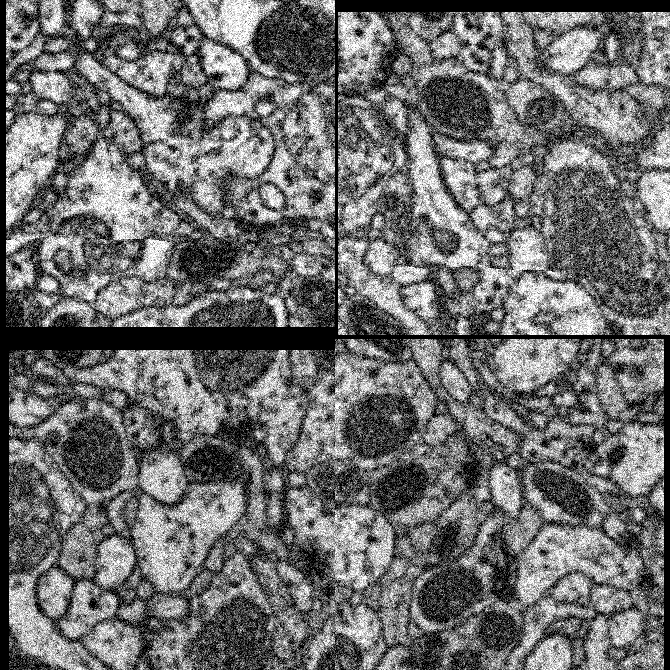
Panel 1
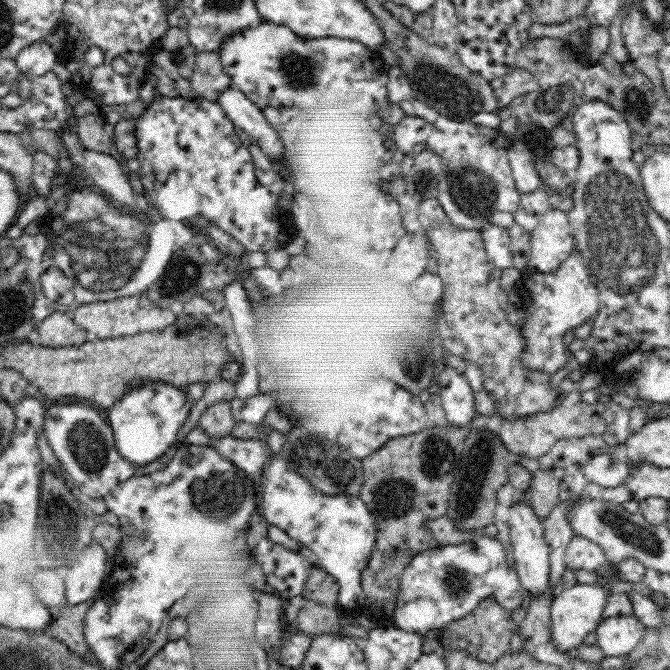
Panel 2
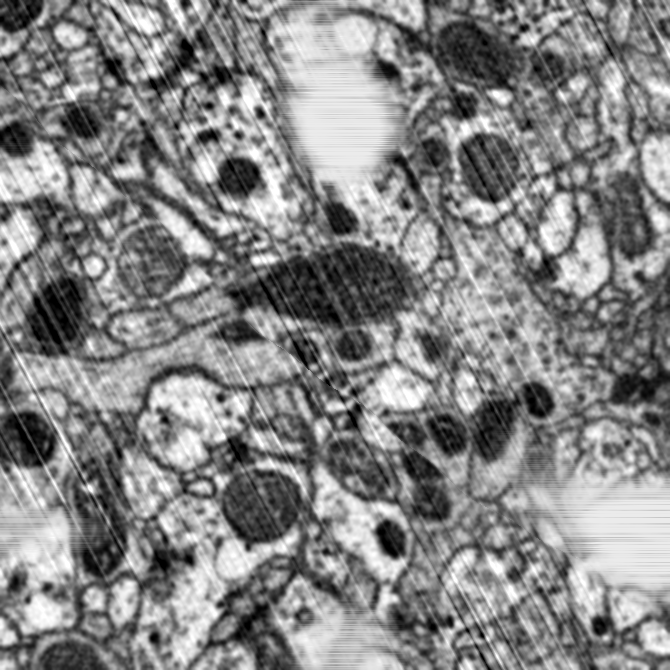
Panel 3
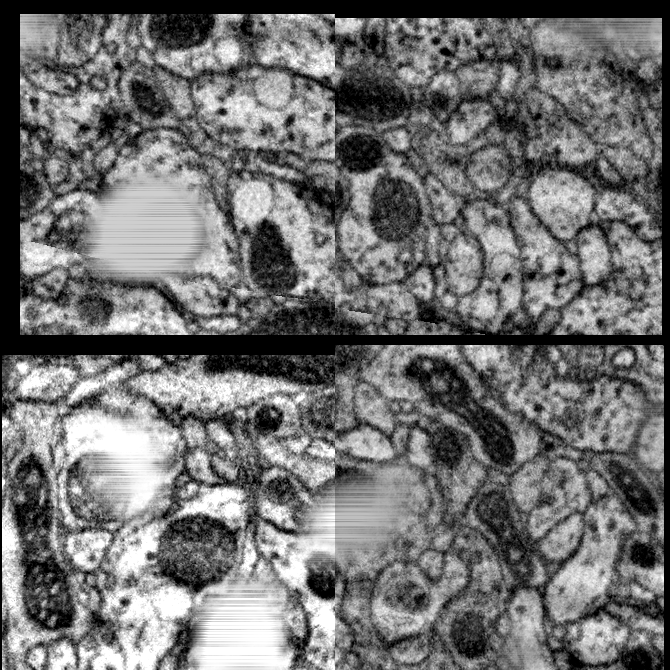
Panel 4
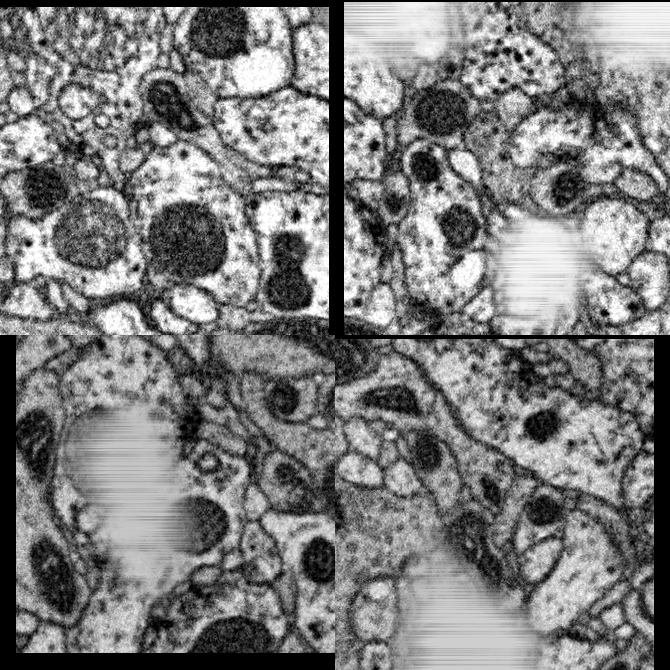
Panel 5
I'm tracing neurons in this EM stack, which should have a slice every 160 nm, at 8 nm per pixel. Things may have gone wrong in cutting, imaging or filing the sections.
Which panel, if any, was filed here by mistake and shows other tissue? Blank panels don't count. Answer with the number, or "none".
none

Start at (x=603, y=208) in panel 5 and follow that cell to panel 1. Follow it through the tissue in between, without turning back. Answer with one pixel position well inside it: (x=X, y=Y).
(x=669, y=203)

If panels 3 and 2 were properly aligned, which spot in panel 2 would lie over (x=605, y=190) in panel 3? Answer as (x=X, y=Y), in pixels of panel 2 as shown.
(x=595, y=214)

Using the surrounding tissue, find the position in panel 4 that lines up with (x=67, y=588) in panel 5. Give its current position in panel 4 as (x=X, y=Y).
(x=71, y=625)

